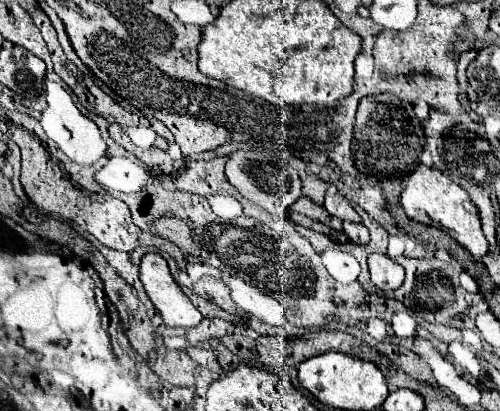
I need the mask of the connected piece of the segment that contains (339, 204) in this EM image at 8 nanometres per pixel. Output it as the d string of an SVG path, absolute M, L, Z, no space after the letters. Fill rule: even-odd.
M329 185L327 195L325 195L325 205L323 205L333 217L339 217L341 221L351 221L351 223L361 223L359 213L351 207L351 203L339 193L335 185Z

